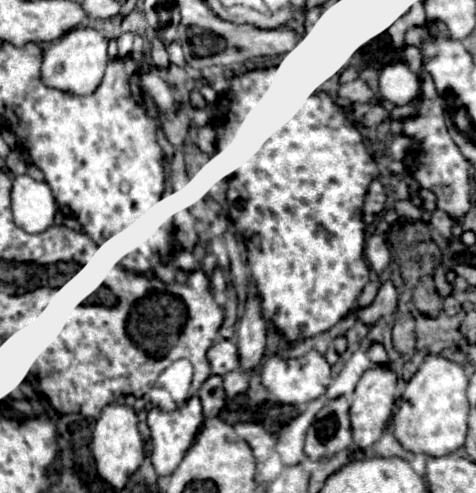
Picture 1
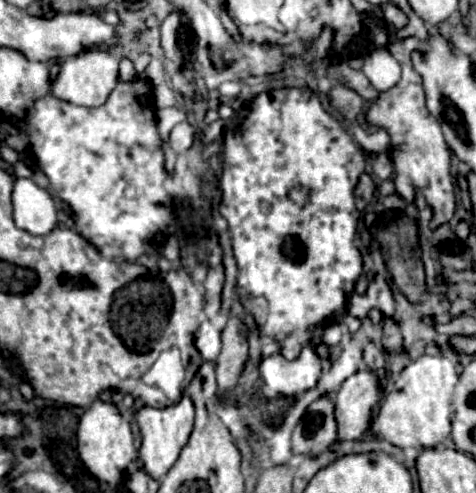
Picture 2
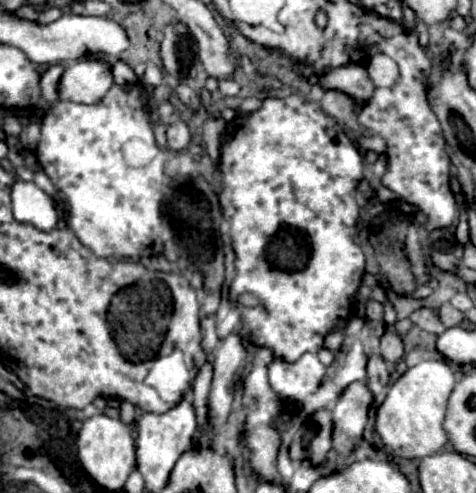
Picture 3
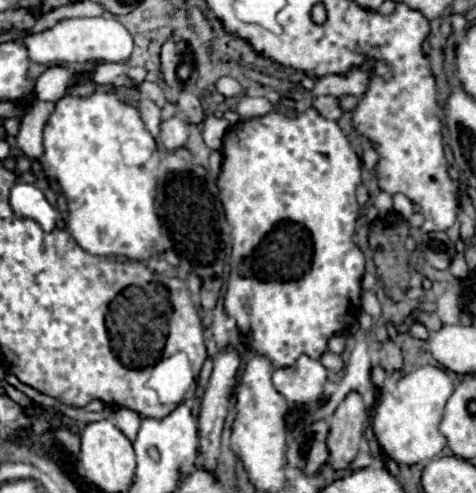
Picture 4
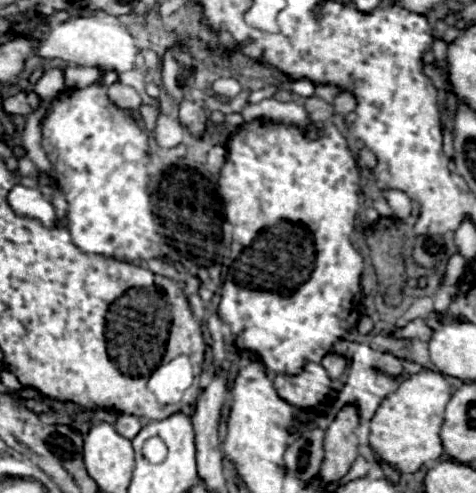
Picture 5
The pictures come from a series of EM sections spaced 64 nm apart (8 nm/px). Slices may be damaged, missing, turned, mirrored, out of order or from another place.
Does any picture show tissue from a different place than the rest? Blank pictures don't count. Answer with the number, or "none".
none

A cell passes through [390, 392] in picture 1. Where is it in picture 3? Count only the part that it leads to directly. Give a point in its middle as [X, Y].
[350, 413]

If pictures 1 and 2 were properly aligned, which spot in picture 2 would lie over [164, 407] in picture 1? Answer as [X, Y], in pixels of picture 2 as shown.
[155, 398]

